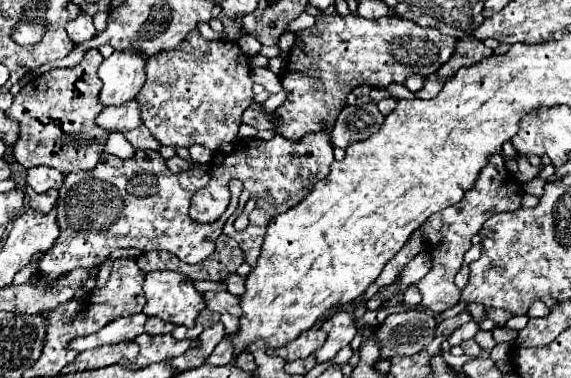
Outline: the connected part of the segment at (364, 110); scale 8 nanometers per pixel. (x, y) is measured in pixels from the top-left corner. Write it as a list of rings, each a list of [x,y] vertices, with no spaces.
[[[375,104],[361,106],[345,106],[335,120],[331,130],[331,144],[337,148],[347,148],[359,140],[367,140],[373,136],[383,124],[383,114]]]

